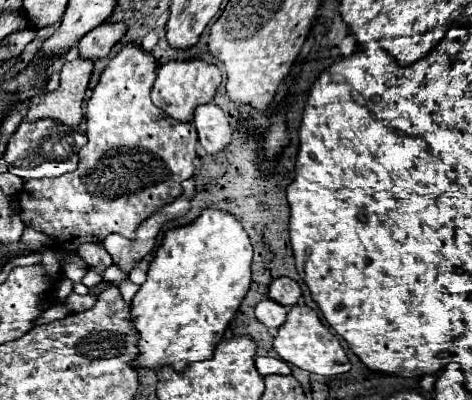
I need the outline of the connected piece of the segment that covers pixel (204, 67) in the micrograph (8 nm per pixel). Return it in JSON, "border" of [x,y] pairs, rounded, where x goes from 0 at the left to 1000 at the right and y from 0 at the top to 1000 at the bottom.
{"border":[[[400,148],[400,153],[358,153],[350,163],[337,163],[333,198],[320,223],[324,263],[345,273],[358,293],[375,303],[405,303],[409,273],[426,258],[443,258],[468,208],[468,178],[460,163],[426,153],[426,148]]]}

